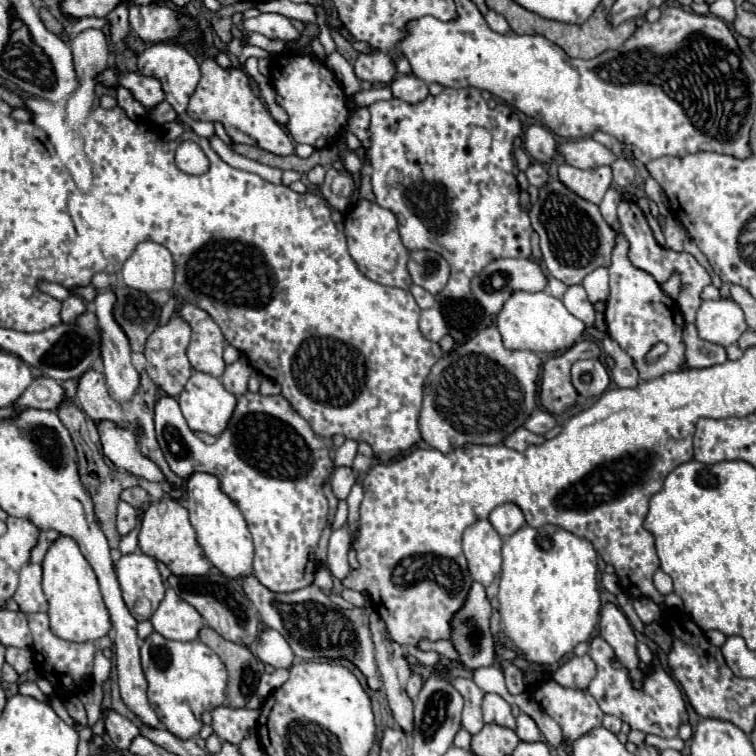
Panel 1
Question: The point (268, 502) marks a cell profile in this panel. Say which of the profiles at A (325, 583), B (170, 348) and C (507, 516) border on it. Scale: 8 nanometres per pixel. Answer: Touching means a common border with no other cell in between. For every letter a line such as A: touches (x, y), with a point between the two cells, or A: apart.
A: touches (314, 573)
B: touches (168, 395)
C: apart

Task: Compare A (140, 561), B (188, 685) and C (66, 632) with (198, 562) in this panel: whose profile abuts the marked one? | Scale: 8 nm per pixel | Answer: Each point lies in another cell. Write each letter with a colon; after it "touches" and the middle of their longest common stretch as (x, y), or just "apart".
A: touches (148, 555)
B: apart
C: apart

